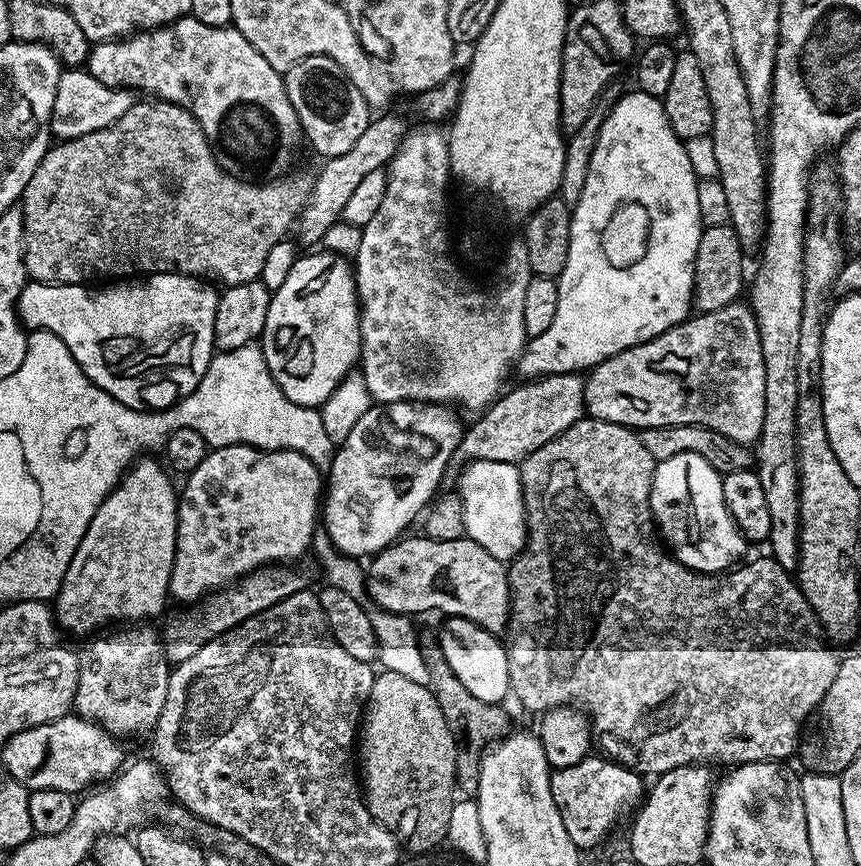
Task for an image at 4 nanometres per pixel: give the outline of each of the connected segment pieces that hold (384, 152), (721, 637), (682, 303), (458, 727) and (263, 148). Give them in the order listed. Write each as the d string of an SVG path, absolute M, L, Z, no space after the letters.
M388 114L379 115L382 117L378 120L369 119L366 130L362 130L358 142L354 142L354 146L350 146L350 150L346 150L346 154L327 157L321 163L324 165L321 166L320 173L315 173L312 193L308 196L298 217L298 232L300 228L298 240L301 245L319 245L324 239L326 230L330 230L330 226L334 226L341 219L346 201L350 198L350 194L354 194L358 182L362 182L362 178L366 178L366 174L374 174L374 170L384 168L398 150L398 146L406 135L404 120L400 116L384 115Z
M581 418L574 422L574 426L558 434L558 438L534 450L534 454L530 454L519 465L528 539L524 541L519 556L507 565L508 585L512 591L512 615L508 617L509 636L506 639L511 695L516 695L521 706L535 714L543 714L550 708L561 706L575 706L583 710L592 725L598 748L600 744L599 751L607 759L615 760L641 774L659 774L678 766L712 762L708 760L721 760L727 766L763 760L787 761L787 756L797 751L806 721L813 715L826 690L830 690L830 682L834 682L834 674L838 674L841 657L836 656L837 649L826 639L816 611L806 602L793 573L772 559L771 555L764 554L761 560L753 564L741 563L731 573L733 576L729 580L715 584L712 581L715 579L693 572L666 551L665 545L658 539L658 529L652 519L650 506L650 490L657 463L646 451L646 446L642 446L639 431L614 422Z
M631 90L619 97L616 103L607 109L608 113L603 113L600 121L600 129L596 135L596 145L594 146L594 154L590 154L590 166L586 170L586 186L582 186L582 194L578 198L578 202L572 208L572 225L570 226L570 254L566 254L566 266L562 270L562 274L558 278L558 311L554 313L554 318L550 321L550 326L543 334L531 337L524 345L524 351L520 353L518 361L518 372L520 368L521 377L524 378L539 378L542 376L553 376L554 374L562 374L563 372L575 372L577 374L583 373L585 370L591 370L596 365L603 362L606 358L610 358L614 354L618 354L622 350L626 350L630 346L638 346L642 342L652 340L658 334L662 334L666 330L670 330L676 324L682 323L687 320L690 313L693 311L693 288L695 286L695 254L698 253L698 242L701 234L701 220L698 210L698 177L696 171L690 166L690 158L684 149L685 141L679 140L674 134L674 130L670 126L670 118L666 118L664 113L664 102L661 97L651 96L639 90Z
M421 631L419 642L422 661L425 662L429 675L427 686L437 700L438 706L441 707L442 717L449 724L457 745L464 752L466 750L479 753L485 746L499 740L502 736L507 736L513 727L507 710L500 704L482 702L482 698L474 698L474 694L470 694L470 690L466 690L466 686L462 686L462 682L458 682L454 670L450 670L450 662L446 662L446 654L440 645L439 635L435 631Z
M189 14L181 18L181 20L175 20L173 24L164 25L162 28L140 30L127 38L121 38L119 40L102 40L93 43L91 47L89 47L86 71L94 78L98 78L98 82L102 82L111 88L127 88L129 90L135 90L137 93L139 93L138 91L144 92L140 94L148 98L165 100L166 102L177 104L185 108L188 113L196 119L198 126L202 126L206 138L212 143L218 163L224 167L225 172L231 175L244 178L252 174L248 172L261 172L261 174L264 175L261 177L264 178L280 178L293 167L291 164L292 159L296 156L296 147L302 144L302 129L300 127L298 114L294 110L294 106L286 94L283 75L276 72L274 66L270 66L270 62L266 62L266 58L262 58L262 54L258 54L258 50L254 50L254 46L250 46L250 42L246 42L246 38L234 26L229 26L227 28L206 26L206 22L198 22L198 18L194 18Z

